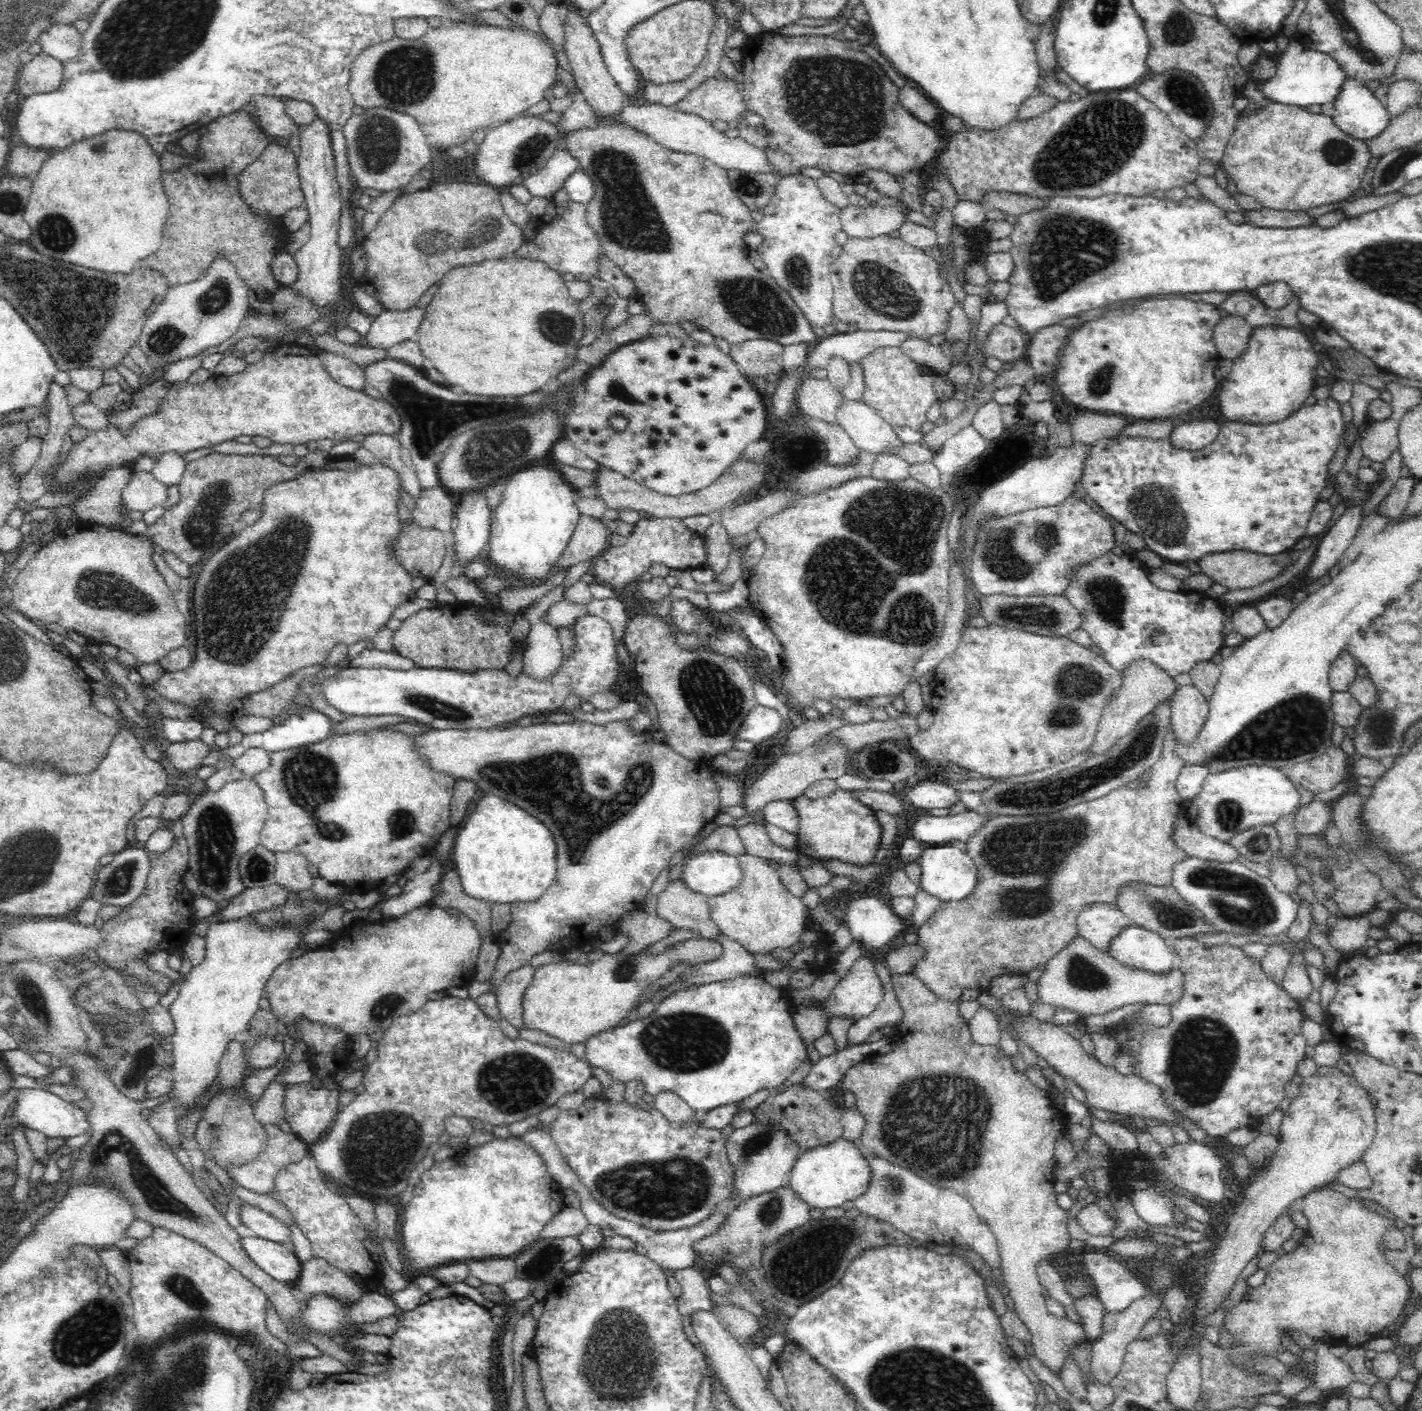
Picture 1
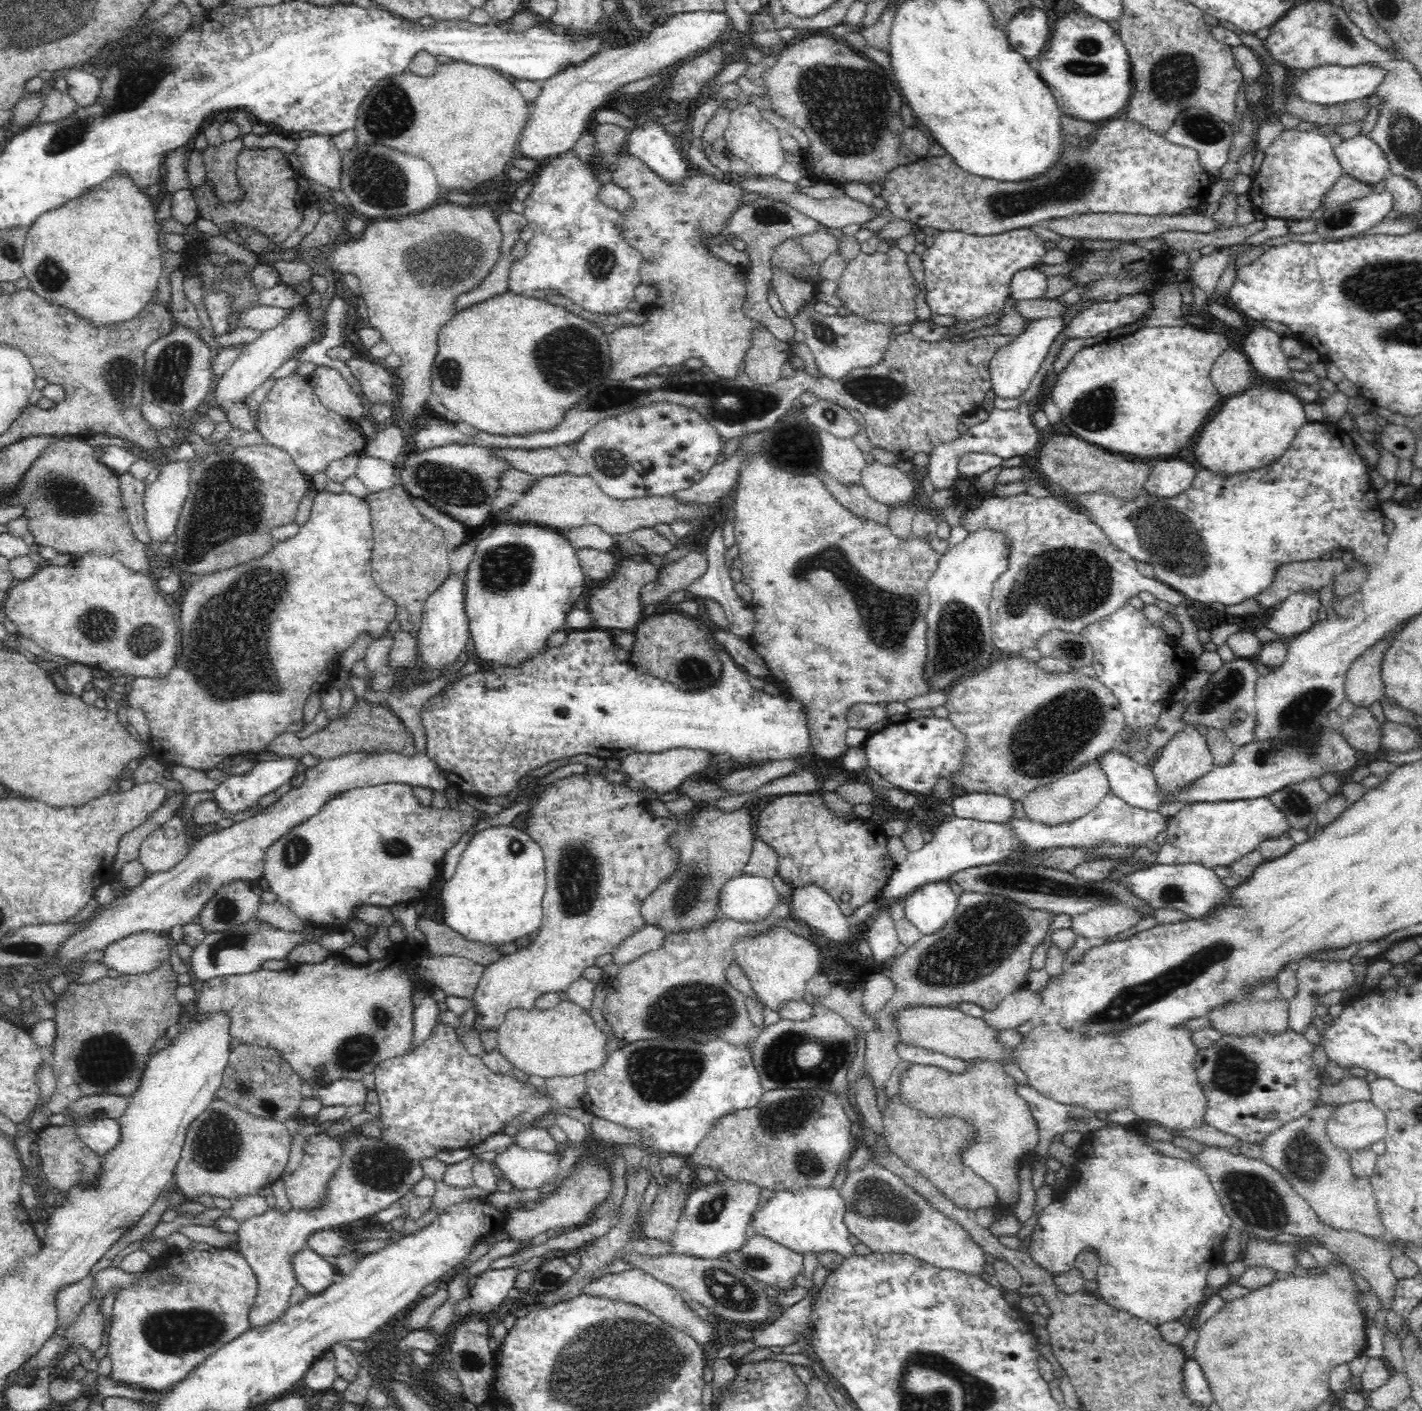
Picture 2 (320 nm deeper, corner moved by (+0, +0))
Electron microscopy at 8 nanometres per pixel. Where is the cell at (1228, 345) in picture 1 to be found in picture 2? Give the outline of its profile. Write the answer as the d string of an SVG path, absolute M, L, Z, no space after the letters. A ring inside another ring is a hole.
M1228 345L1212 363L1211 379L1220 394L1228 398L1233 393L1242 392L1248 385L1252 384L1255 378L1252 363L1248 360L1246 353Z

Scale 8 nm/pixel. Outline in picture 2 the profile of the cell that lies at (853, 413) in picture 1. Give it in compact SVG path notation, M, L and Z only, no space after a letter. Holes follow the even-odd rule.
M878 459L864 462L860 482L870 496L890 506L892 503L910 504L914 494L912 474L902 472L894 463L882 463Z

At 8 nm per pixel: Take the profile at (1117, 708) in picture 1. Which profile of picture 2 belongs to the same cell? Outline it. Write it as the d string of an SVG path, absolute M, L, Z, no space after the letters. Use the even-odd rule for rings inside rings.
M1094 757L1081 764L1074 772L1050 781L1048 784L1037 786L1020 802L1028 817L1053 825L1087 815L1109 792L1109 788L1108 773L1104 771L1100 757Z

